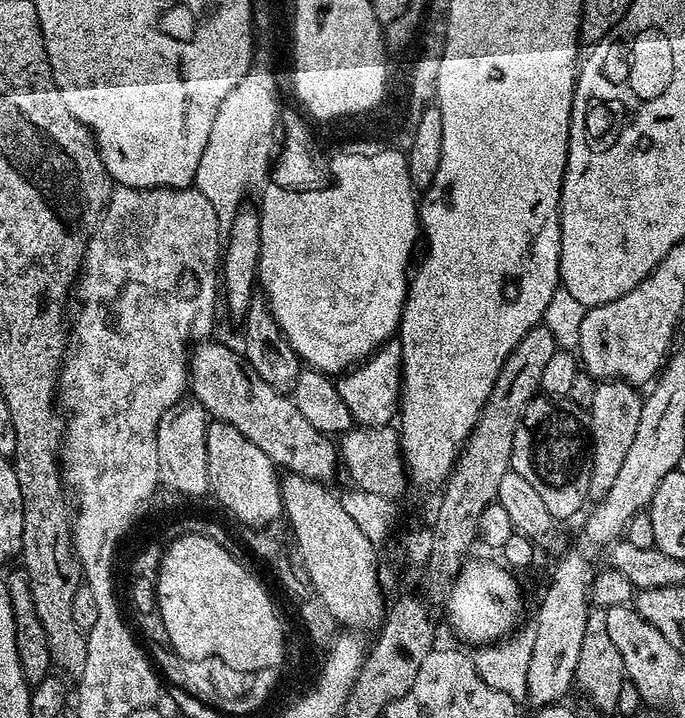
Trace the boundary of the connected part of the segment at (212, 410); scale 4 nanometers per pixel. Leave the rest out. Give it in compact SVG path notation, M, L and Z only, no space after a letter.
M200 342L191 349L188 361L188 383L191 395L212 420L221 420L242 434L258 450L266 453L285 473L332 482L338 472L338 448L323 432L314 430L291 395L274 390L270 382L262 382L258 374L246 367L241 353L224 344Z

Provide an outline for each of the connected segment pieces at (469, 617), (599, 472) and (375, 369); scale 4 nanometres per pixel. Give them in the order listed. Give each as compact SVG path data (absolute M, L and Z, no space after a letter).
M469 558L447 589L448 624L460 640L471 646L495 644L505 636L511 636L521 627L520 615L524 612L524 596L520 584L503 563Z
M602 380L594 390L594 406L586 410L586 431L590 437L592 449L592 465L590 466L589 497L599 502L614 486L622 461L634 442L634 434L638 431L638 422L642 418L644 396L639 387L633 386L627 380Z
M393 338L380 345L367 360L345 371L336 380L338 394L346 402L353 421L362 428L379 428L393 423L400 403L400 381L402 379L402 346Z

